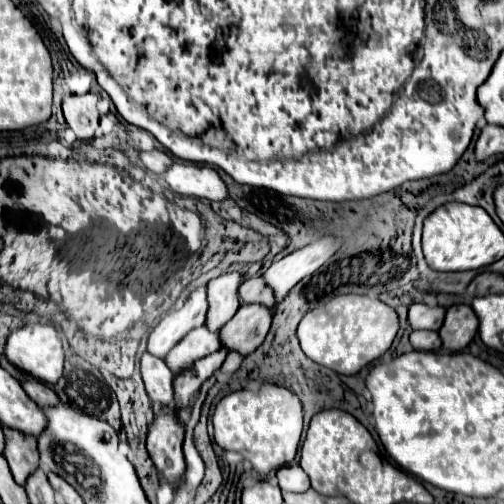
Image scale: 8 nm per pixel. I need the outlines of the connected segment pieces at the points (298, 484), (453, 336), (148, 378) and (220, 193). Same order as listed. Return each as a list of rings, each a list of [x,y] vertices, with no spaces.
[[[299,465],[281,467],[281,469],[277,471],[277,479],[279,479],[281,491],[303,493],[303,491],[309,489],[309,477],[307,477],[307,473],[305,473]]]
[[[453,305],[447,309],[445,323],[439,329],[447,351],[461,351],[477,333],[477,317],[469,305]]]
[[[145,351],[141,357],[141,375],[153,403],[159,403],[159,405],[175,403],[175,391],[173,391],[175,373],[167,369],[165,359],[159,359]]]
[[[175,161],[163,173],[171,191],[179,195],[191,195],[209,201],[221,201],[227,197],[227,187],[209,165],[197,165],[191,161]]]

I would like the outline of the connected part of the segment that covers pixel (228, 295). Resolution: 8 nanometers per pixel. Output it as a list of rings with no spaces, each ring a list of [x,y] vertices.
[[[227,271],[207,285],[207,299],[209,299],[209,313],[207,325],[211,331],[223,327],[237,311],[239,303],[239,285],[245,281],[245,275],[239,271]]]

